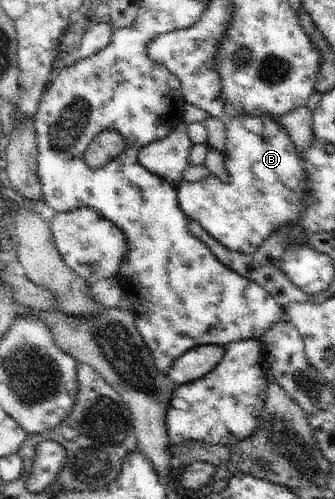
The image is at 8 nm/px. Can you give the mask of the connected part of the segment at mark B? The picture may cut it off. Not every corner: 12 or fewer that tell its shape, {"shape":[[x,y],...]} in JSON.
{"shape":[[272,114],[224,118],[228,182],[177,183],[179,207],[253,253],[296,226],[302,149]]}

